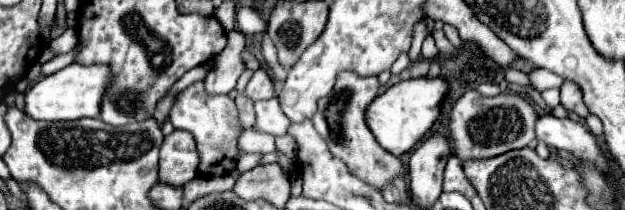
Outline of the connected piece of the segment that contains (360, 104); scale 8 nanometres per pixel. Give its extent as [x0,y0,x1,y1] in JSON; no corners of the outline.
[313,72,403,188]

